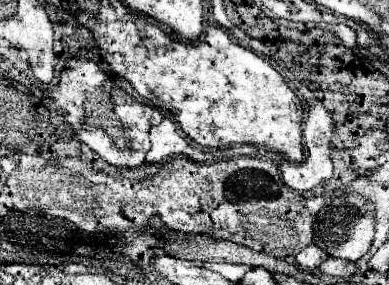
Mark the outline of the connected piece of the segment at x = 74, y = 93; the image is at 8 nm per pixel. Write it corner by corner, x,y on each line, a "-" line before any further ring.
82,56
66,60
58,84
48,88
46,94
48,104
56,108
56,114
60,114
68,126
72,126
76,138
100,154
106,162
126,168
138,168
144,164
144,156
150,148
148,130
156,122
162,122
164,116
158,108
138,102
134,96
116,86
96,60

